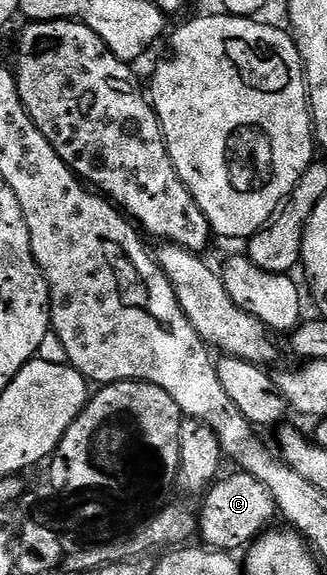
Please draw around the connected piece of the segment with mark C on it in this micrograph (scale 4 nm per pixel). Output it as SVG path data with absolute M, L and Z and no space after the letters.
M236 472L230 478L222 477L213 483L204 497L205 507L199 510L199 538L202 538L206 547L226 552L244 551L246 547L257 541L266 530L274 525L273 517L277 518L279 509L271 492L267 490L267 484L259 484L255 476L244 472Z

